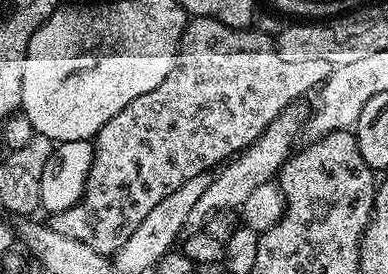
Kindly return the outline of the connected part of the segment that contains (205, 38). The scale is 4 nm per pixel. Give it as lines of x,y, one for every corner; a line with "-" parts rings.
190,17
182,32
174,70
168,75
168,79
164,79
164,83
160,83
160,87
152,87
152,91
148,91
148,95
140,95
140,99
132,99
132,103
128,103
128,107
124,107
124,111
116,111
116,115
112,115
112,119
108,119
108,123
104,123
104,127
100,127
100,131
92,139
94,158
92,167
88,171
86,191
75,205
53,214
52,226
59,233
86,243
100,255
110,257
117,253
120,247
124,247
124,243
128,243
128,237
132,235
132,231
136,227
140,227
140,223
144,223
144,219
151,213
152,207
156,207
156,203
161,203
167,195
172,195
172,191
184,187
184,183
188,183
188,179
196,179
196,175
201,173
210,173
213,165
221,166
227,159
233,158
242,150
247,149
249,145
253,145
254,140
266,130
268,123
272,123
272,119
276,119
276,115
280,115
280,111
301,102
305,93
313,94
327,81
333,69
332,63
321,59
311,59
305,63
288,63
281,57
275,38
269,33
258,33
254,27
233,29
216,19

